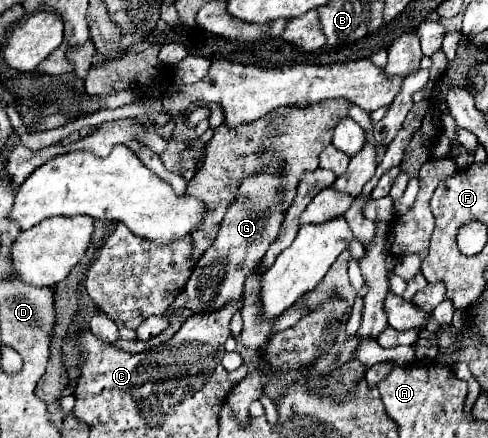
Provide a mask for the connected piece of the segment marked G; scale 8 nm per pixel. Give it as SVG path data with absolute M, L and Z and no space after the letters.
M272 168L244 178L236 202L226 212L218 236L212 246L204 252L192 270L190 280L184 286L186 308L194 314L218 312L228 304L236 304L242 298L242 280L246 272L252 272L254 266L264 258L268 246L278 238L282 224L282 210L278 208L278 188L280 182L272 176Z

